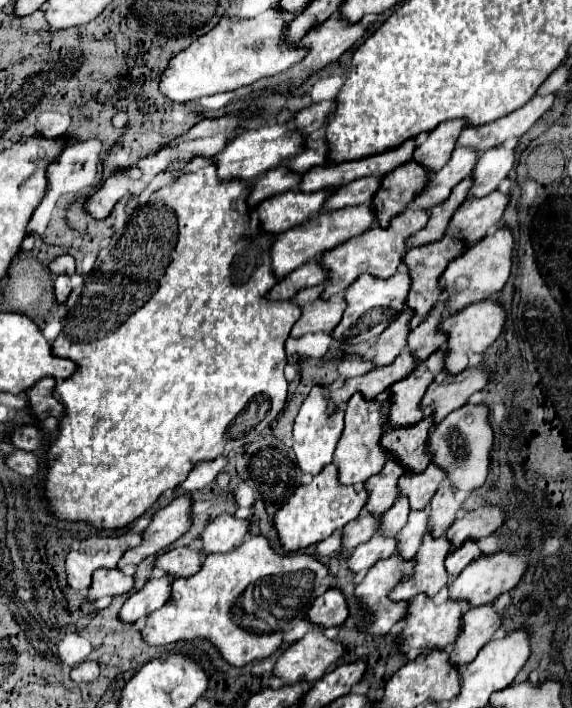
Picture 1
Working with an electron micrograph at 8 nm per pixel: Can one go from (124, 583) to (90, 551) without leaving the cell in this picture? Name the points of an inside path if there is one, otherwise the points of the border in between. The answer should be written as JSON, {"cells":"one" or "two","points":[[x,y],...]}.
{"cells":"two","points":[[89,590],[91,588],[91,583],[93,582],[93,575],[95,574],[95,571],[97,571],[97,569],[117,567]]}

